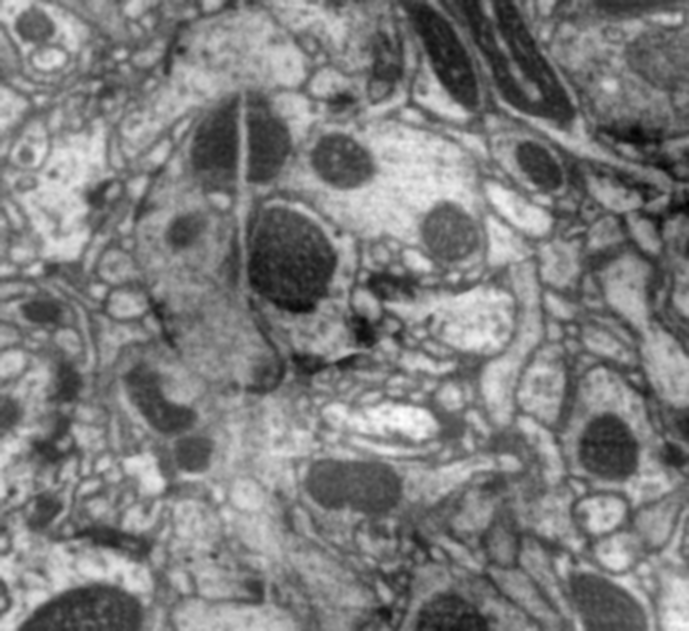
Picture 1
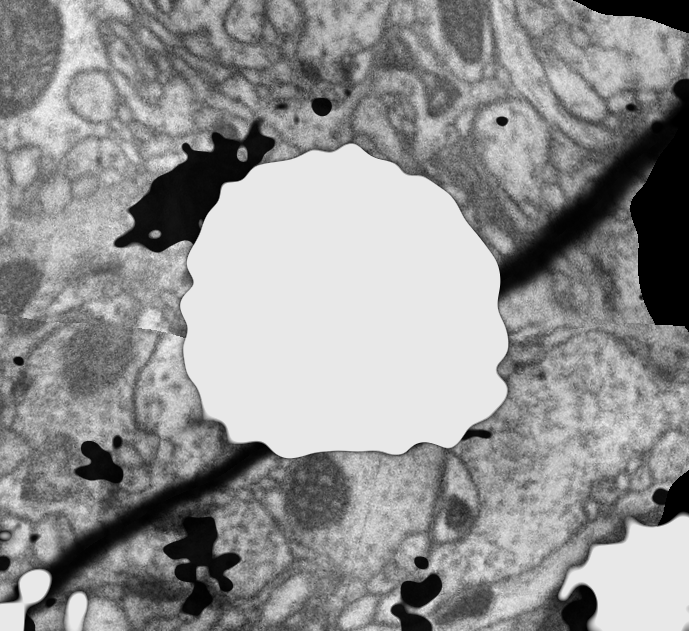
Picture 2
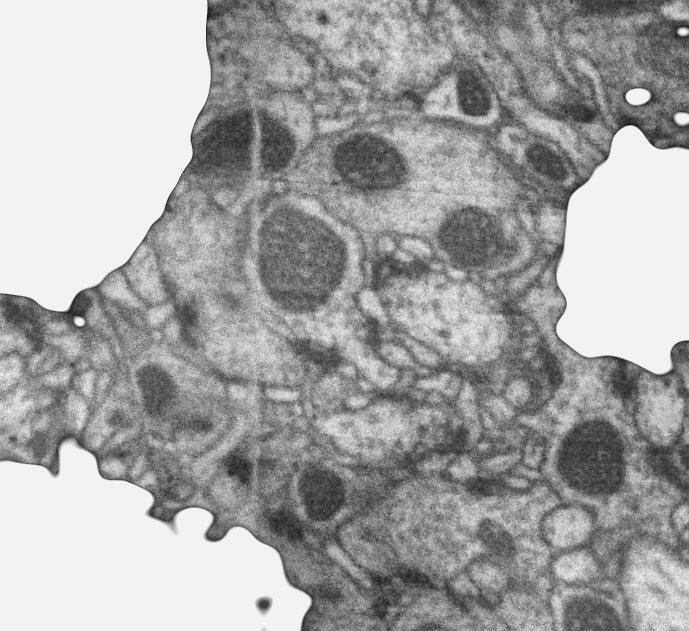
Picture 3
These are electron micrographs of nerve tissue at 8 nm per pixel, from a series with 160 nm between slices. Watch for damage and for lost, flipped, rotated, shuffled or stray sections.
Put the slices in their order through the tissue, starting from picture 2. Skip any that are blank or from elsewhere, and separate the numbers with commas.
2, 3, 1

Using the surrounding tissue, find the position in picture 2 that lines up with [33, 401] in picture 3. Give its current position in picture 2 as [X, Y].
[258, 51]

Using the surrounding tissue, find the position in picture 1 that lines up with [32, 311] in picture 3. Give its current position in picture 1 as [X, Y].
[19, 316]

